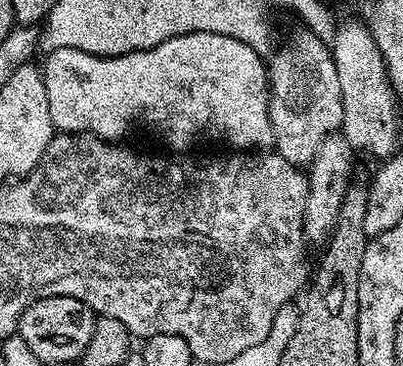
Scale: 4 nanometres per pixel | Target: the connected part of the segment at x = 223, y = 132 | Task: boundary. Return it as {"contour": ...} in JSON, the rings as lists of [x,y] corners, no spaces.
{"contour":[[[190,32],[181,34],[177,38],[169,38],[152,48],[146,48],[141,52],[130,52],[120,56],[94,56],[88,52],[82,52],[76,48],[52,48],[46,53],[47,61],[41,64],[43,73],[43,85],[45,94],[49,102],[49,118],[54,122],[59,132],[69,132],[72,134],[86,134],[98,136],[99,139],[108,142],[119,142],[131,132],[134,124],[140,124],[143,128],[148,128],[151,132],[156,132],[159,136],[164,136],[167,140],[172,140],[175,144],[187,144],[198,132],[204,132],[207,136],[212,136],[215,140],[224,140],[231,150],[263,150],[272,143],[271,123],[269,122],[269,102],[267,97],[269,89],[267,86],[267,64],[260,53],[255,52],[245,42],[237,42],[237,38],[229,38],[225,34],[209,34],[208,32]]]}

